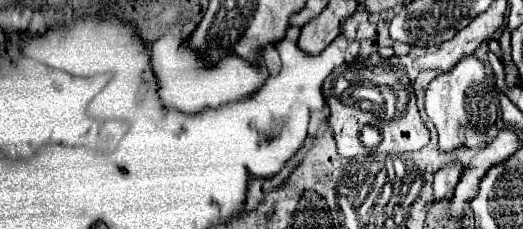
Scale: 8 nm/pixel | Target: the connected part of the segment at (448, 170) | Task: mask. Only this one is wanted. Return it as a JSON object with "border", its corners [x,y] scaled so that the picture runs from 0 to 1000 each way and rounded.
{"border":[[[860,707],[830,760],[830,865],[834,873],[845,873],[853,847],[860,847],[872,821],[883,769],[883,742],[887,734],[880,707]]]}

